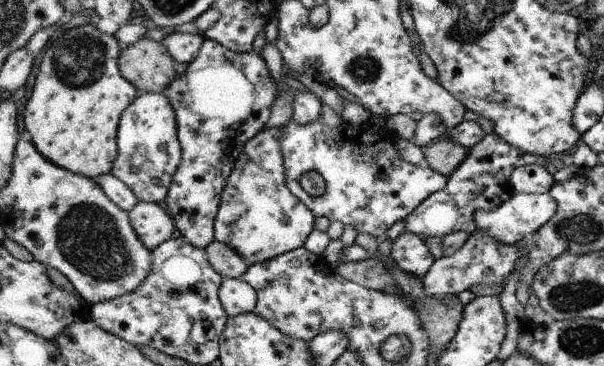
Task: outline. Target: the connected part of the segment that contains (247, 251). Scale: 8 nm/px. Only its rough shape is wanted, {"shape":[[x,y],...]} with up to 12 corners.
{"shape":[[281,129],[237,157],[216,239],[248,266],[301,248],[312,211],[285,185]]}

